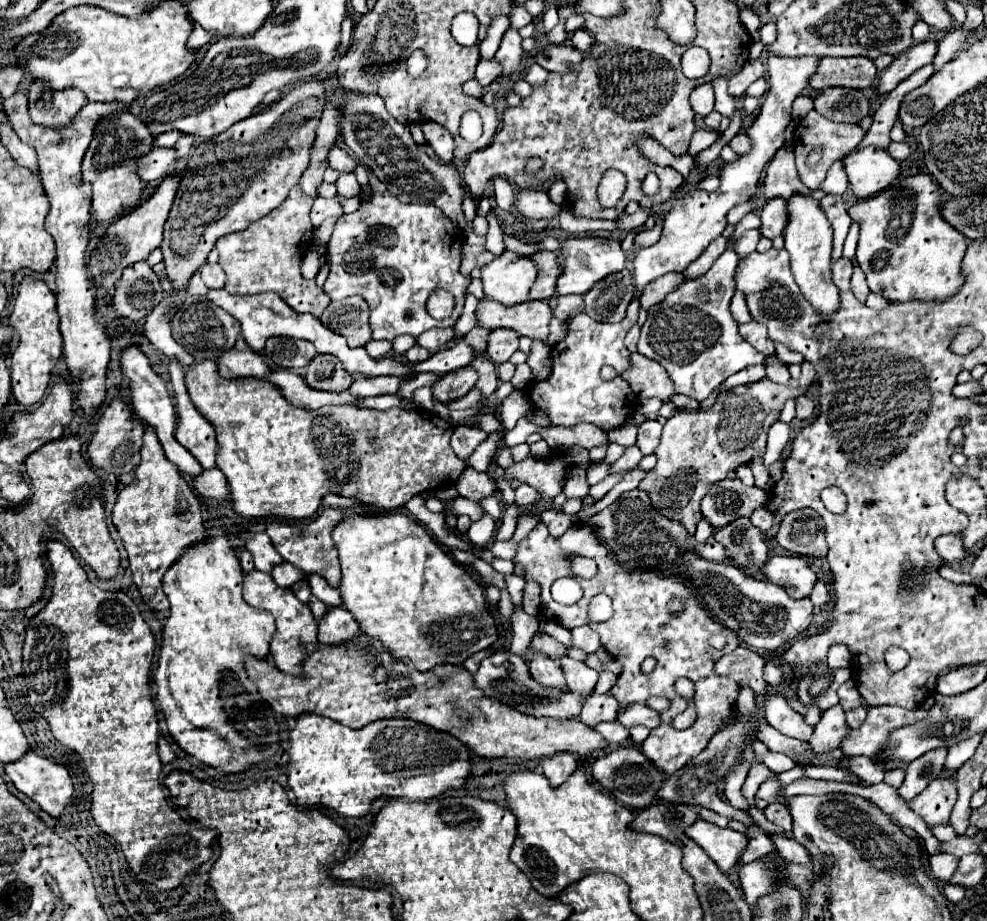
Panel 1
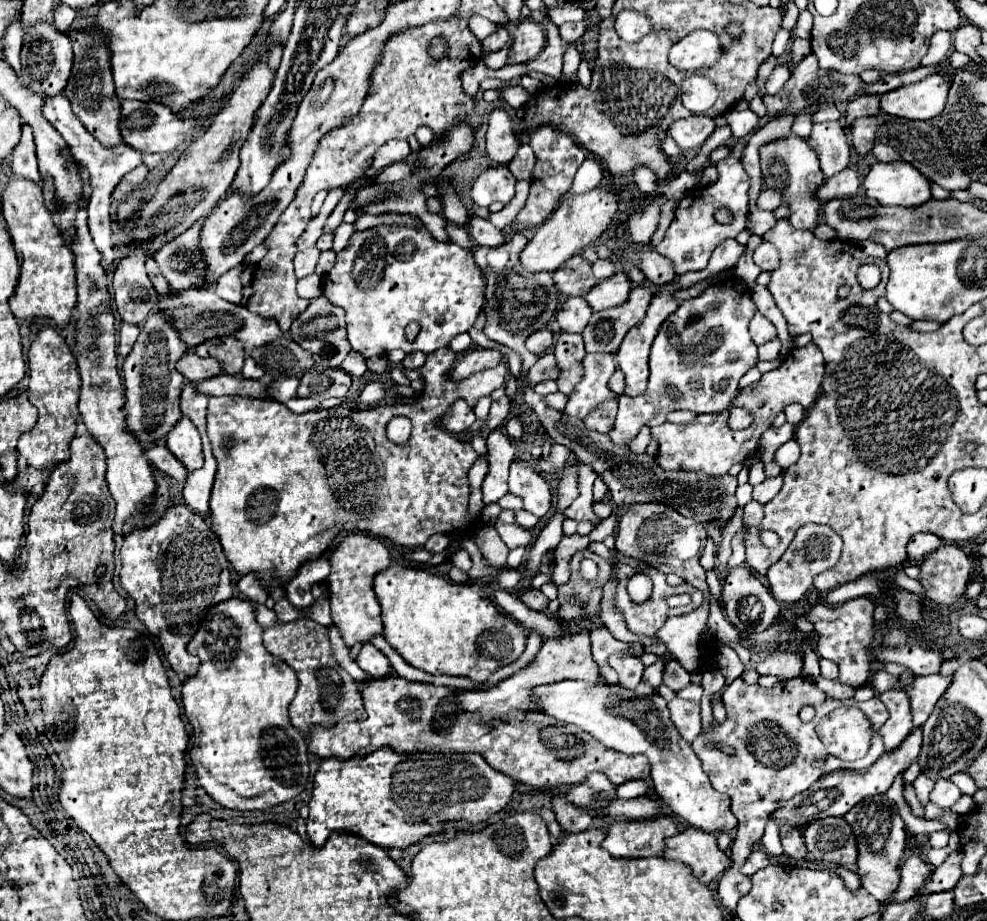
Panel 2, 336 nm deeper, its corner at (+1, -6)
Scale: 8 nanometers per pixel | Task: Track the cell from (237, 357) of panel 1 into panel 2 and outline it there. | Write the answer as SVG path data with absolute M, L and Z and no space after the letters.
M185 353L175 367L189 383L197 383L197 381L203 381L203 379L209 379L209 377L215 377L221 373L219 361L215 361L211 357L201 359L197 353Z

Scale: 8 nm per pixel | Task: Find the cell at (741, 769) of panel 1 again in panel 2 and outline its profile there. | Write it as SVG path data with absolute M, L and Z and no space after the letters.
M770 816L767 821L761 842L769 855L773 855L773 857L783 855L783 848L779 835L779 821L772 816Z

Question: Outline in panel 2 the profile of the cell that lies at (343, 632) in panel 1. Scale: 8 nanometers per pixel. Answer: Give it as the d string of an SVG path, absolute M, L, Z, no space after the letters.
M371 643L363 645L363 649L357 657L357 665L363 671L367 671L371 677L389 677L389 675L395 673L389 659L377 647L373 647Z

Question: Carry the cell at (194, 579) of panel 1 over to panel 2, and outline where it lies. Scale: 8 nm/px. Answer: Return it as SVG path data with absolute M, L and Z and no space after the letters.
M231 599L231 601L225 601L225 603L219 603L215 605L209 613L213 613L213 617L205 617L201 621L201 627L197 631L197 635L191 639L189 643L189 653L199 657L201 659L201 665L199 665L199 671L195 677L189 677L183 685L183 705L185 705L185 713L187 715L195 715L197 717L197 723L189 723L193 728L193 741L199 743L199 747L193 747L191 749L191 761L197 769L197 777L201 781L201 787L211 795L213 801L217 801L221 807L225 809L235 809L235 811L265 811L269 807L275 807L279 803L285 803L293 797L297 797L299 793L303 793L307 789L307 783L309 783L309 759L307 759L307 741L305 737L289 723L289 717L287 717L287 711L289 711L289 705L297 693L297 675L295 671L283 663L279 657L267 653L267 649L263 647L263 639L261 639L261 633L263 633L263 627L257 623L255 619L255 613L253 613L253 605L249 601L243 601L243 599Z

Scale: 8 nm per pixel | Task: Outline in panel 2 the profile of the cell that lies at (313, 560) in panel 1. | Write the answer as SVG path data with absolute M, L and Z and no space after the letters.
M349 533L345 535L345 541L335 551L331 551L329 563L331 563L331 575L327 577L327 585L329 585L331 617L345 645L347 647L353 647L355 643L365 645L373 637L383 635L381 607L373 591L373 577L375 573L391 565L391 557L385 545L367 533Z

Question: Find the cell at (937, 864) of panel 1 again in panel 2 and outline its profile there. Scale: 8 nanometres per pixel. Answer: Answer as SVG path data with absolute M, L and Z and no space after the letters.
M919 855L907 857L903 867L901 867L899 889L895 893L891 893L891 897L887 897L883 903L889 905L889 903L895 903L895 901L909 901L917 891L921 891L921 887L929 879L929 875L931 875L929 865Z

